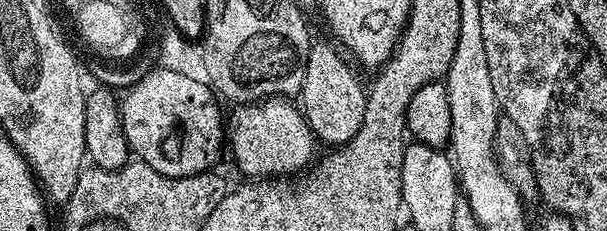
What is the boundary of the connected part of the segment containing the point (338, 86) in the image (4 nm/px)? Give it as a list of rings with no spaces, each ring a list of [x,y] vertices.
[[[311,49],[300,91],[300,99],[302,98],[300,109],[306,116],[306,122],[310,126],[310,133],[314,135],[319,143],[334,142],[330,144],[341,144],[350,142],[352,136],[356,136],[356,132],[360,132],[360,124],[364,120],[366,95],[367,91],[364,86],[358,83],[358,78],[350,71],[349,64],[336,51]]]

